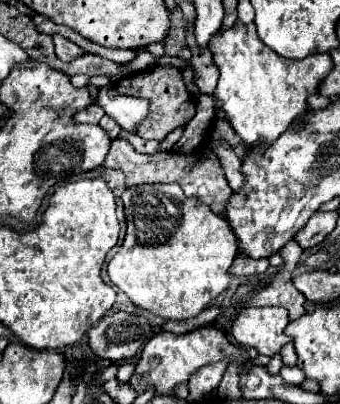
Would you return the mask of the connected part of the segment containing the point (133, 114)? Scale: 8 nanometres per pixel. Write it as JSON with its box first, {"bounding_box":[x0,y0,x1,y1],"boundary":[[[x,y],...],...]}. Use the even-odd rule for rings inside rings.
{"bounding_box":[96,84,148,132],"boundary":[[[108,84],[98,90],[96,104],[102,106],[104,112],[110,118],[114,118],[124,130],[130,132],[136,132],[138,122],[142,122],[142,118],[146,118],[148,112],[148,100],[118,94],[114,84]]]}

